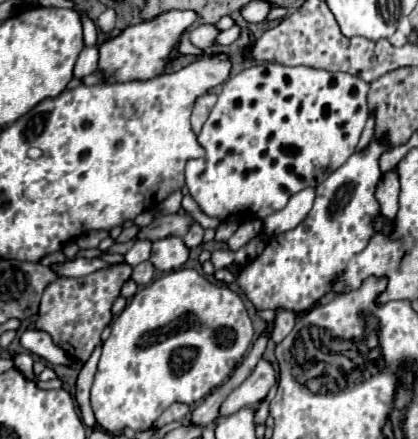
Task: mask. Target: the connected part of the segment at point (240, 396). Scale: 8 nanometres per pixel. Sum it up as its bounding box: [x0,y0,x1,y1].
[219,360,277,416]

